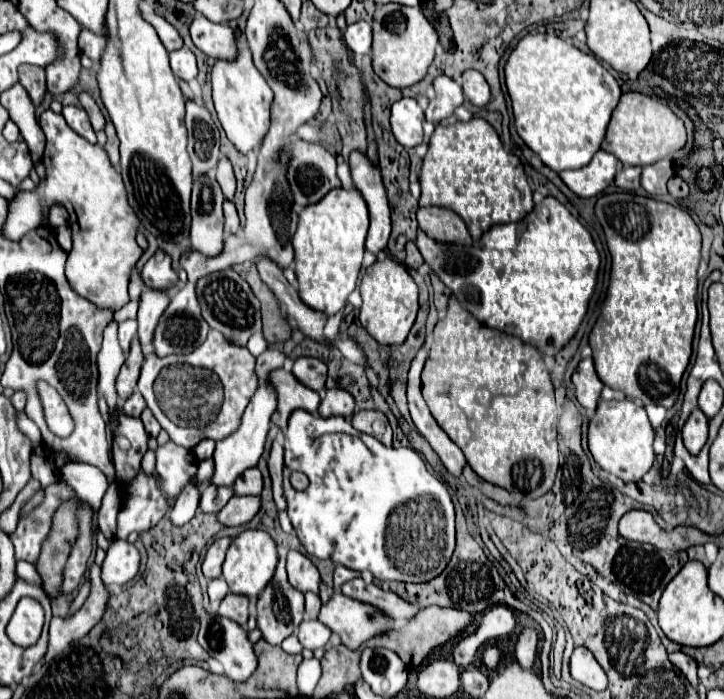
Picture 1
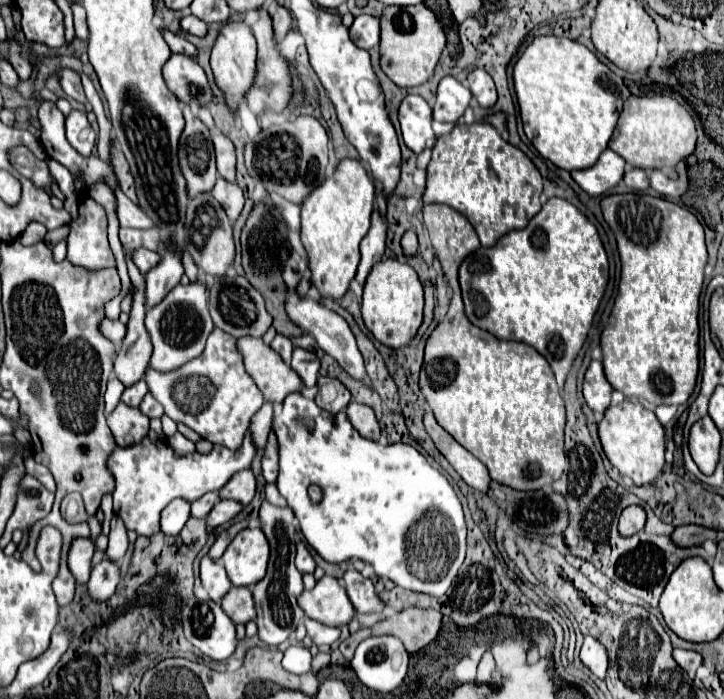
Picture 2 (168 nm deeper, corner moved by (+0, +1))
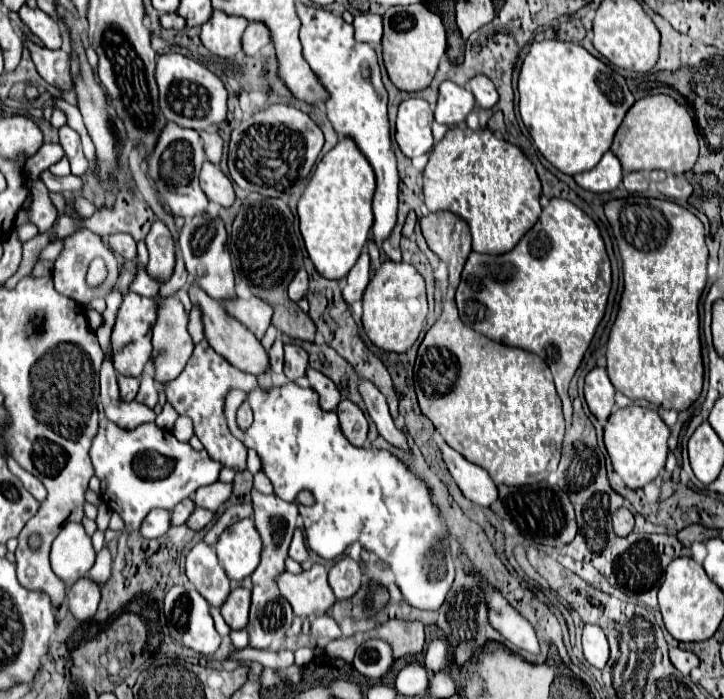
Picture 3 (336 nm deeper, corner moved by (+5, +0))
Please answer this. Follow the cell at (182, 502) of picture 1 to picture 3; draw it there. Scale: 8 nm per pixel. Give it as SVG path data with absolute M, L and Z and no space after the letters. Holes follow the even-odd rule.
M154 509L144 519L140 535L148 537L148 539L156 539L156 537L162 537L168 529L170 529L170 511L166 511L166 509Z

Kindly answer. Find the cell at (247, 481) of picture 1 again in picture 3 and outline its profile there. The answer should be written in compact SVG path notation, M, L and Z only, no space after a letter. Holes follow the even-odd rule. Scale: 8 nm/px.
M212 483L208 487L200 487L200 491L196 491L194 495L194 501L198 507L206 507L206 509L212 509L212 511L218 511L232 495L234 487L232 483Z

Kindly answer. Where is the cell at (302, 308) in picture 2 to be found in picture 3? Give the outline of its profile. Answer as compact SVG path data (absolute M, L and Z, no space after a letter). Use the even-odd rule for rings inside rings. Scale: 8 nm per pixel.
M360 377L358 379L358 391L364 399L364 405L372 417L372 421L376 423L378 427L378 433L388 441L392 443L394 447L400 447L404 451L408 451L408 443L406 443L406 437L402 435L402 431L394 425L390 413L388 413L388 403L386 403L386 397L374 387L372 381Z

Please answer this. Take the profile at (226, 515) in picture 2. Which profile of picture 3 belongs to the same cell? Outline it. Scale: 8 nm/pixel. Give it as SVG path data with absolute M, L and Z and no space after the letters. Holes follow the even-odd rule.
M198 507L194 513L192 513L192 517L188 519L188 527L192 527L194 531L200 531L200 529L204 529L208 523L212 523L214 521L214 511L210 511L210 509L204 509L204 507Z

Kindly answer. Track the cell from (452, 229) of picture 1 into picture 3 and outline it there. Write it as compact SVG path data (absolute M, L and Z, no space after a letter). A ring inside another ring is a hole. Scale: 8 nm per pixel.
M436 211L420 219L420 229L422 229L422 235L428 247L440 257L440 261L448 265L448 273L450 273L450 285L448 285L448 295L444 301L442 315L426 333L424 341L420 343L418 357L416 357L414 387L416 387L420 409L434 423L434 427L444 437L444 441L452 449L456 449L460 455L464 455L468 461L486 469L496 485L540 483L552 471L556 471L558 461L560 461L562 437L564 437L562 403L560 403L560 397L556 395L550 369L540 357L538 357L538 367L536 367L534 353L526 349L516 349L510 345L496 343L480 335L478 331L466 327L460 321L458 309L454 303L454 291L458 287L460 273L468 259L468 253L472 251L470 231L464 219L448 211Z

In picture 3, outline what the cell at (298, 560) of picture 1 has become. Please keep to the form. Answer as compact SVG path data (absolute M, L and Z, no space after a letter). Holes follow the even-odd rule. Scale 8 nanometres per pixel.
M296 529L294 531L294 539L292 539L292 543L290 543L290 557L294 559L294 561L298 561L298 563L304 563L306 559L308 559L308 549L306 549L306 543L304 543L304 535L302 535L302 531L300 529Z

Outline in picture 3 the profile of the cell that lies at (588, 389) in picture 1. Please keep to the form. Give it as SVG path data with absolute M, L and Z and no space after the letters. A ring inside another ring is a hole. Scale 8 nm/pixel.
M594 367L586 375L584 397L586 397L586 403L588 403L590 411L592 411L592 415L600 423L604 423L608 419L608 415L612 413L614 393L616 393L616 389L612 387L612 383L610 383L604 367Z

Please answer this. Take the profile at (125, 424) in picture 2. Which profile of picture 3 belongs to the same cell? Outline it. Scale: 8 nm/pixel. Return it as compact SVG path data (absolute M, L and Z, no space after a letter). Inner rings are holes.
M104 359L104 367L100 371L100 401L104 405L106 417L116 423L120 429L136 429L142 423L154 421L156 413L136 401L124 403L118 395L118 383L116 383L116 371L108 359Z

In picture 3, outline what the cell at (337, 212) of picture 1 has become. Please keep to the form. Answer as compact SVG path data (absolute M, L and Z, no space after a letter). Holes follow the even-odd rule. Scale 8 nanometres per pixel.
M340 139L338 145L318 163L298 201L298 217L306 251L322 277L342 279L354 267L372 227L374 185L376 179L370 163L350 139Z

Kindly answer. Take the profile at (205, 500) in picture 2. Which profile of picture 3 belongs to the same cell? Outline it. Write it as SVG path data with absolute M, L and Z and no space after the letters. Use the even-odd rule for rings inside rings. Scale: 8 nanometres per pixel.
M184 499L182 503L178 503L174 509L172 509L172 525L182 525L188 521L188 517L194 513L196 509L196 503L192 499Z

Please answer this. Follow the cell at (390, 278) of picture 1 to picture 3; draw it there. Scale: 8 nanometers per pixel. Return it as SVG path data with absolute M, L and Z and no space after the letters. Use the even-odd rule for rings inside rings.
M384 261L364 291L362 307L362 325L370 341L384 351L404 353L414 345L424 329L424 319L428 311L424 279L408 263Z

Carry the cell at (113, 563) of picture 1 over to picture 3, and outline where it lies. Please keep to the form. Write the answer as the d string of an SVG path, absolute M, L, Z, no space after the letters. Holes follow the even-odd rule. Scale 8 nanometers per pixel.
M90 577L78 579L72 585L72 589L68 591L68 607L70 607L72 615L80 621L94 617L100 599L102 599L100 585Z

